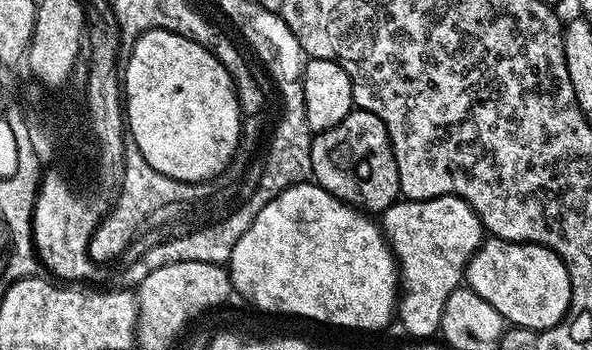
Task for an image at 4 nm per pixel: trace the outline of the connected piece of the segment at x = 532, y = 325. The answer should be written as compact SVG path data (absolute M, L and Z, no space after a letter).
M482 245L474 251L465 265L464 282L483 301L487 301L505 319L506 324L526 327L529 333L545 331L563 318L569 309L569 270L556 253L548 247L529 245L526 251L516 251L513 245Z

